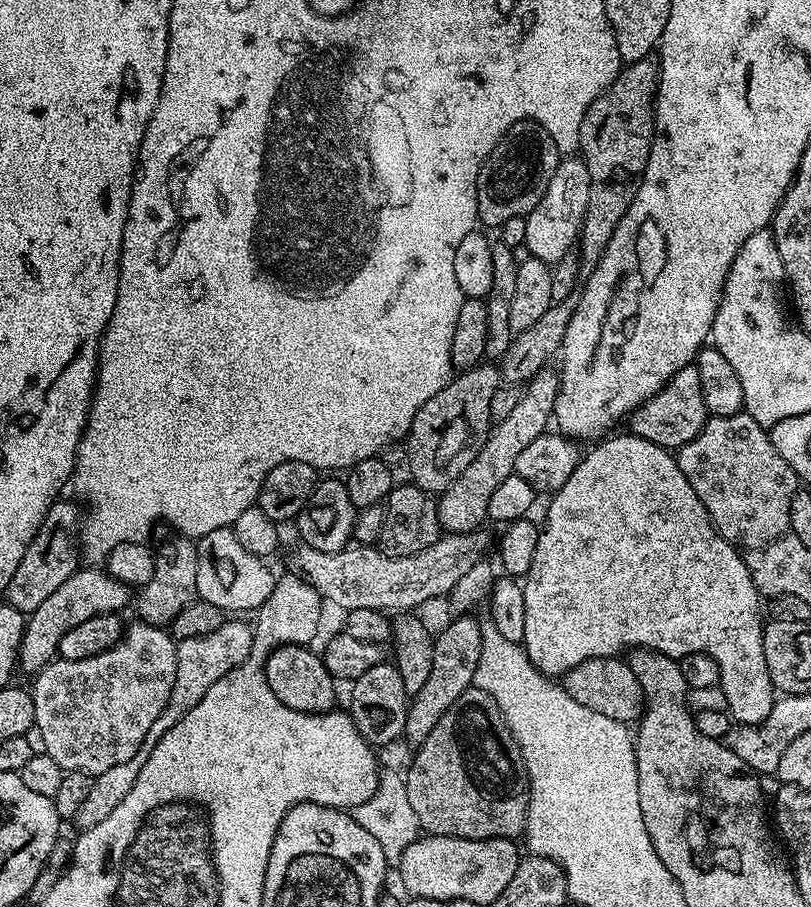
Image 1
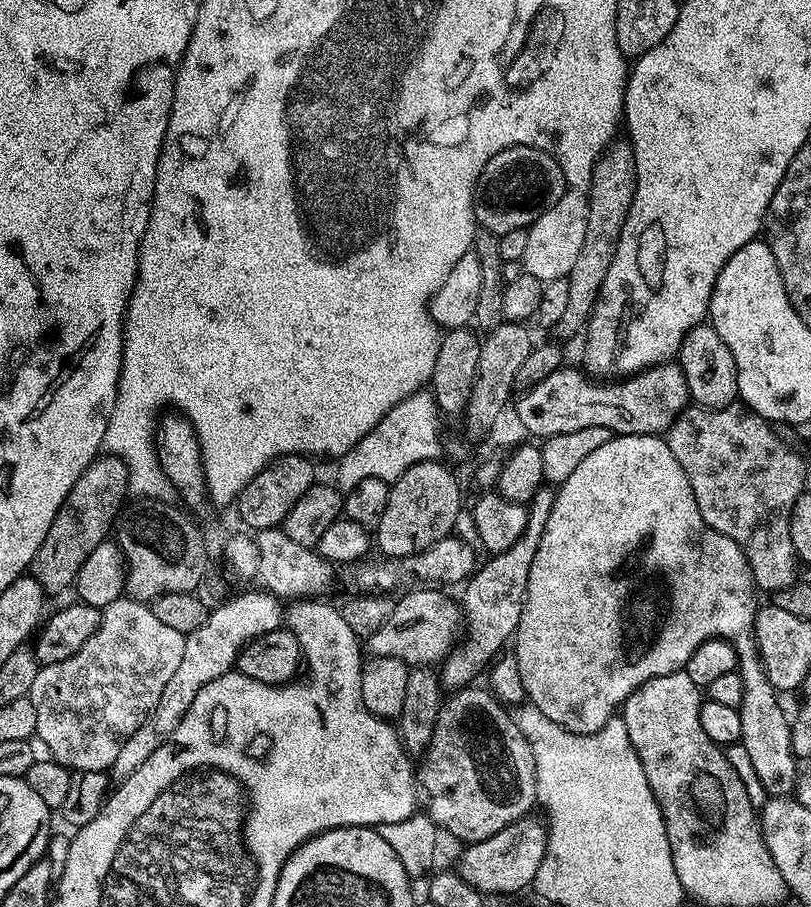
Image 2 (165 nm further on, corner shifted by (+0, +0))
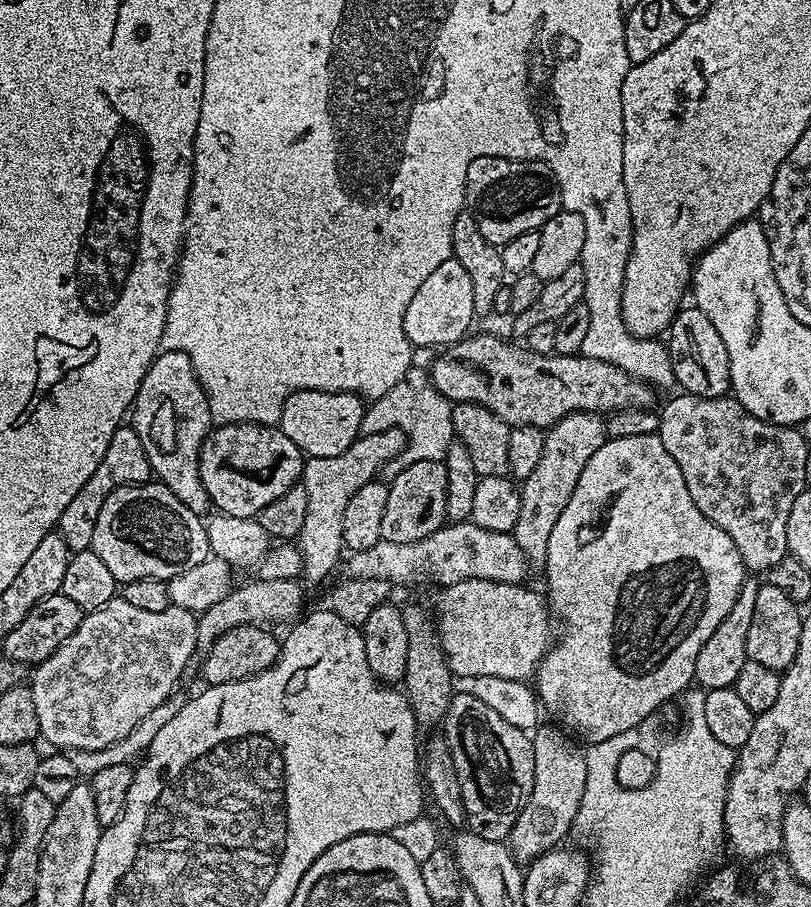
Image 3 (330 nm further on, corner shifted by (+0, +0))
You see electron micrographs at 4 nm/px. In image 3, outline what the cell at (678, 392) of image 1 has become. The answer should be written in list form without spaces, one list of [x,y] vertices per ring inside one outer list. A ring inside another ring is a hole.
[[[469,334],[457,344],[449,344],[439,353],[440,357],[430,367],[430,377],[435,386],[451,402],[480,404],[489,408],[502,422],[510,426],[525,424],[545,430],[562,418],[575,412],[611,414],[635,408],[652,408],[655,405],[657,389],[644,380],[626,374],[610,362],[586,358],[582,355],[558,356],[542,352],[530,352],[527,347],[507,344],[496,336],[475,336]]]

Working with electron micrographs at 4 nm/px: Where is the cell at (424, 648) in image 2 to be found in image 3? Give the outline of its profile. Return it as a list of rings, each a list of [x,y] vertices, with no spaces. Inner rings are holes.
[[[470,578],[466,582],[447,585],[440,596],[440,609],[434,612],[436,634],[440,638],[440,649],[453,677],[488,676],[491,680],[531,681],[536,675],[545,654],[553,643],[553,617],[545,597],[524,584],[490,582],[482,578]]]

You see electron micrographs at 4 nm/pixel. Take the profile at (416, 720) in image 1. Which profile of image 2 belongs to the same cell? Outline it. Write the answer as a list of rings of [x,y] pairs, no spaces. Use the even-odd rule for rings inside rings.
[[[551,487],[540,488],[534,494],[531,504],[527,505],[528,521],[518,542],[514,542],[510,550],[489,555],[488,561],[485,564],[483,561],[463,585],[462,612],[467,620],[468,645],[464,649],[461,647],[453,651],[448,659],[443,661],[438,675],[445,689],[459,690],[469,687],[475,681],[472,679],[480,671],[481,675],[501,655],[500,647],[515,637],[516,627],[522,618],[524,599],[528,597],[530,562],[534,562],[534,554],[538,554],[538,546],[542,542],[542,530],[546,530],[546,518],[550,518],[555,497],[556,493]]]

